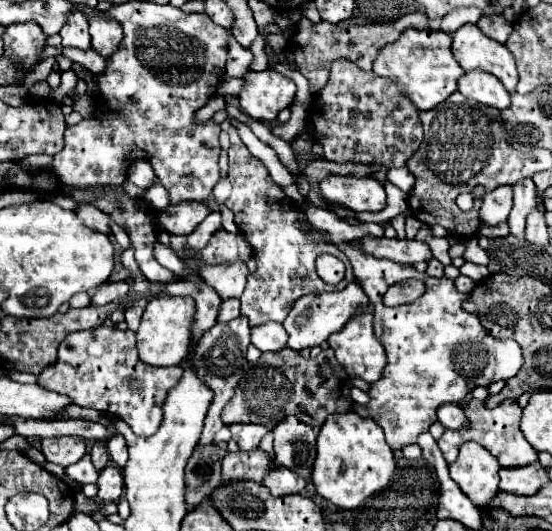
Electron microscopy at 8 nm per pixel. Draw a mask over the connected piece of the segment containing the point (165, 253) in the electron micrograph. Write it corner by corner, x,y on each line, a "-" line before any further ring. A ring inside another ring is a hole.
157,243
157,249
155,249
157,253
157,257
155,259
159,259
159,263
163,265
163,267
167,267
169,271
173,271
173,273
189,273
187,269
185,269
185,265
183,265
183,261
173,253
173,249
169,249
169,247
165,247
163,243

